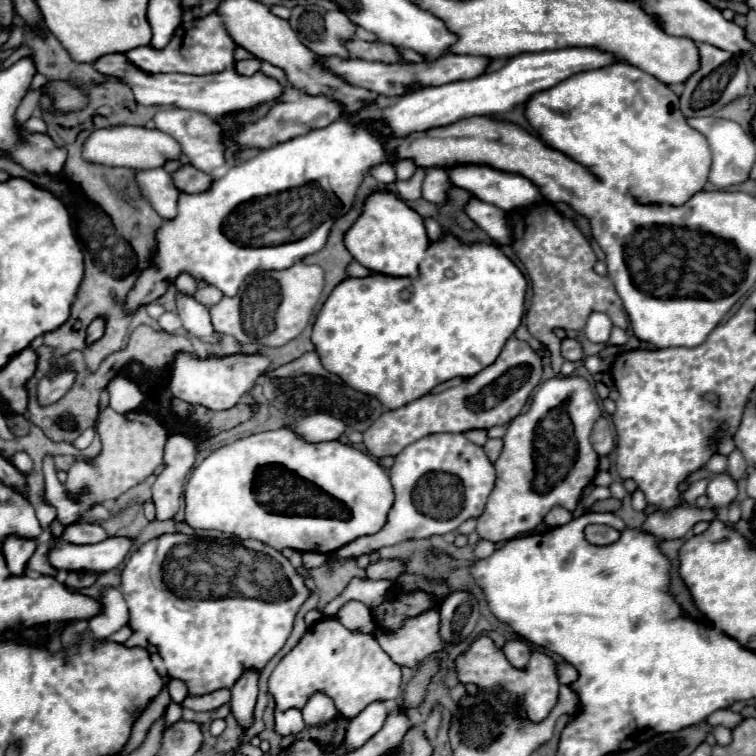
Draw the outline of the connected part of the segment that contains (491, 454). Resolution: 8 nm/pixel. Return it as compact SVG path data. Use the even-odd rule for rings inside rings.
M488 439L486 445L484 445L484 453L488 455L488 459L494 463L500 455L500 449L502 449L502 439Z

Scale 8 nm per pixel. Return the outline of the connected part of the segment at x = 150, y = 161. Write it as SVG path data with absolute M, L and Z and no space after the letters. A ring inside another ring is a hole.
M114 127L114 129L98 129L84 143L84 159L102 165L122 165L132 169L156 169L164 167L166 161L178 161L182 157L182 149L176 139L160 133L158 129L146 127Z

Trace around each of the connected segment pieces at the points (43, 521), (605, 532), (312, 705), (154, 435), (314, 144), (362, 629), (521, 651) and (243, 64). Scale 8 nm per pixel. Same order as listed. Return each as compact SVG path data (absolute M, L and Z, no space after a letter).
M42 503L42 505L36 509L36 517L38 517L38 521L40 521L40 527L42 527L42 529L48 529L50 521L56 517L56 509L54 509L52 505L48 505L48 503Z
M588 525L584 529L584 537L594 545L610 545L620 537L620 533L608 525Z
M316 691L316 693L308 699L308 703L304 705L304 709L302 709L304 721L306 721L306 725L310 725L310 727L322 725L322 723L334 719L336 713L338 713L338 711L336 711L336 707L334 707L332 697L328 697L328 695L320 693L320 691Z
M104 407L98 411L96 419L96 431L102 441L102 451L88 463L84 459L74 461L74 465L68 471L66 487L70 487L72 493L80 491L82 487L88 487L88 497L80 497L82 503L94 505L108 499L116 499L130 487L142 483L148 475L154 473L156 467L162 465L162 451L168 437L168 429L150 413L144 411L128 411L128 413L116 413L110 407Z
M360 115L360 123L356 125L342 119L324 129L312 129L312 133L306 133L304 137L294 137L292 141L284 141L284 145L274 145L254 159L230 167L228 173L216 179L212 189L206 193L182 193L178 199L178 217L166 221L156 231L156 265L160 273L170 281L174 281L178 273L190 273L192 277L206 279L224 295L232 297L252 271L288 269L288 265L294 265L302 257L320 251L332 223L350 211L354 191L364 173L372 165L386 161L384 139L376 137L368 127L372 117L374 115Z
M348 601L336 615L336 619L350 631L354 633L364 633L364 635L376 635L376 627L370 615L370 609L364 603L358 601Z
M508 641L504 645L504 655L508 657L508 661L512 663L514 669L526 669L528 661L530 661L530 649L526 643L522 641Z
M248 59L248 61L236 61L236 65L234 65L234 71L236 73L240 73L240 75L244 75L244 77L252 77L252 75L256 75L258 71L260 71L260 59Z

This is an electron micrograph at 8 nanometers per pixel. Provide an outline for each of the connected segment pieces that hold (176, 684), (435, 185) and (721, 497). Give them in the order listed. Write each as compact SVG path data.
M170 679L168 689L170 689L172 701L176 701L176 703L182 703L182 701L188 697L188 687L186 687L186 683L180 681L180 679Z
M428 169L422 184L422 197L434 205L444 205L450 201L452 181L444 169Z
M728 471L712 475L710 481L708 481L708 493L706 495L708 495L708 499L710 499L714 509L728 507L736 499L736 495L738 495L736 481L728 475Z

